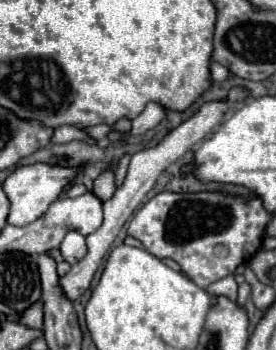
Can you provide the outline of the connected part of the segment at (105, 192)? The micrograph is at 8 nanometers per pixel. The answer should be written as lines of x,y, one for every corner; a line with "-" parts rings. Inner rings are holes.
111,171
103,173
97,181
95,181
95,187
93,187
93,193
101,199
101,201
107,201
113,197
113,191
115,191
115,175

